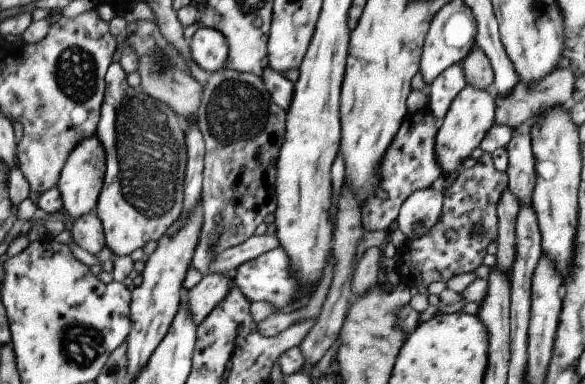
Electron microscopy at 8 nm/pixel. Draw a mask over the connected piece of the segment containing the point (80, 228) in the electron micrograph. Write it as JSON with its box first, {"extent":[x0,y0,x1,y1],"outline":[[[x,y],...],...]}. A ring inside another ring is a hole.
{"extent":[69,210,105,257],"outline":[[[90,210],[87,214],[77,217],[69,231],[73,242],[80,249],[88,251],[97,257],[98,252],[105,246],[103,229],[98,217]]]}

